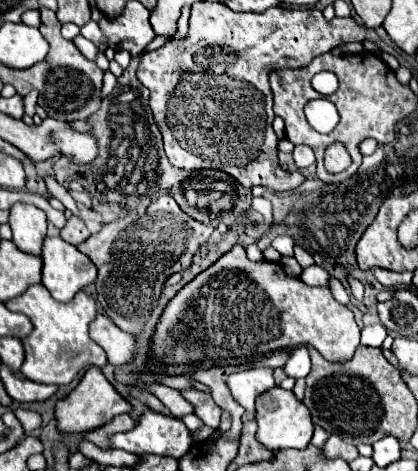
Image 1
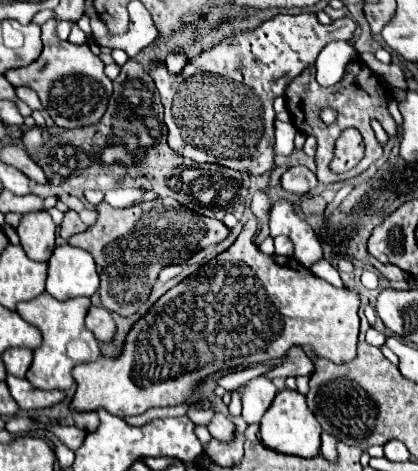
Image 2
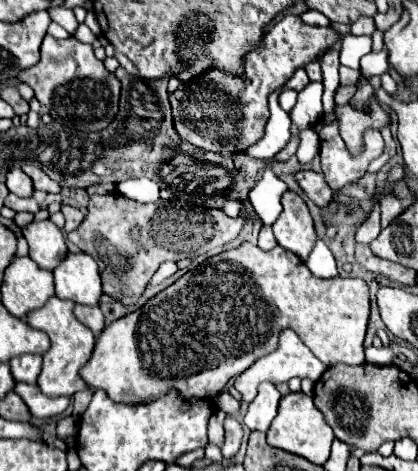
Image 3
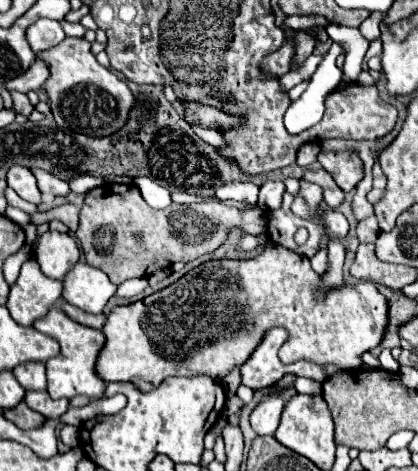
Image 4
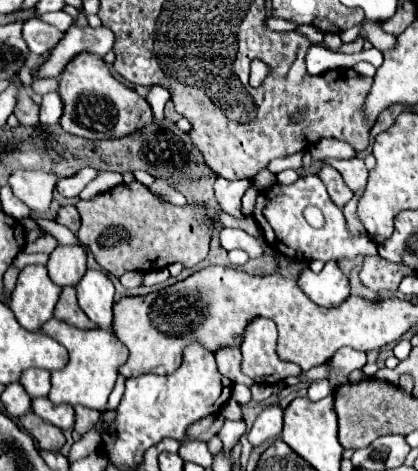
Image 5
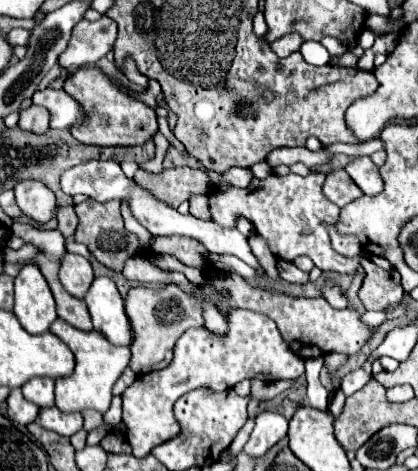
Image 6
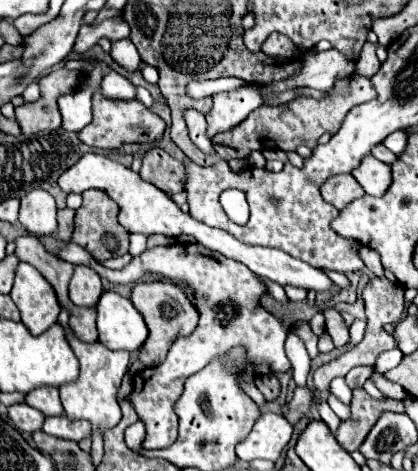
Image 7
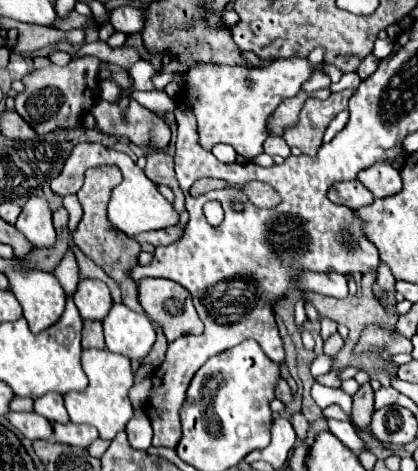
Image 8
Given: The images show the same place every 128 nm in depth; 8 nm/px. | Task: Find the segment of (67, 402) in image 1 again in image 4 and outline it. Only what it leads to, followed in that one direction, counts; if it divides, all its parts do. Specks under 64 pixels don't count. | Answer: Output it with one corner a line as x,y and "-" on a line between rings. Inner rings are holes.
268,242
256,258
204,262
156,294
128,306
116,306
102,328
106,342
96,360
96,374
104,382
130,382
136,388
140,388
142,382
156,388
170,376
210,376
222,382
232,368
242,366
250,358
256,344
260,344
264,334
274,326
288,328
289,338
281,346
279,356
291,353
291,357
281,361
283,364
304,358
320,366
334,364
342,370
354,370
362,366
360,356
380,344
388,322
386,314
386,298
376,290
374,282
362,280
354,286
344,284
322,292
322,282
310,268
308,258

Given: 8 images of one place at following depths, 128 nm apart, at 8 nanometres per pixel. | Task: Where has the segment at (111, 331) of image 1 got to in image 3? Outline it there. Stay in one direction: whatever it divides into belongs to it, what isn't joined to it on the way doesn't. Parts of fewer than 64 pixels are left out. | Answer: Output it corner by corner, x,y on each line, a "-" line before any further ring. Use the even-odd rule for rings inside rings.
80,304
74,308
74,314
80,322
84,322
94,332
94,336
98,336
104,330
104,314
98,306
82,306

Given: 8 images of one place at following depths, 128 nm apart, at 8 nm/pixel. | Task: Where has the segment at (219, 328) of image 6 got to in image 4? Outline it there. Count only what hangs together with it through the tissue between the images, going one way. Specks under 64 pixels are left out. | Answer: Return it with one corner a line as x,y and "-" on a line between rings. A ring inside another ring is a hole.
234,368
226,378
224,378
224,390
226,390
226,394
228,396
232,396
232,394
236,394
236,390
238,390
238,386
240,386
240,372
238,372
238,368

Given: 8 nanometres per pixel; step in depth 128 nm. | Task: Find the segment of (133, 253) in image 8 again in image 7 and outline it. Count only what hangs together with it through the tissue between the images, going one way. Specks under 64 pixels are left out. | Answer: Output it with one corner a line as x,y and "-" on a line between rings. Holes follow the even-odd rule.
88,190
82,196
84,196
84,202
76,210
76,218
74,218
76,228
72,234
72,242
88,250
96,260
108,260
108,258
126,254
128,252
128,232
116,220
116,204
100,190

